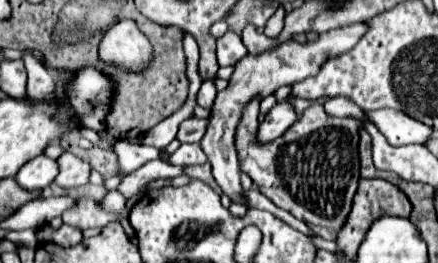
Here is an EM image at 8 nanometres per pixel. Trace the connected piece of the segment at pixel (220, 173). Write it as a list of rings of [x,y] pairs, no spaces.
[[[357,22],[351,26],[343,26],[343,28],[335,28],[325,34],[319,34],[319,38],[313,42],[299,44],[295,40],[287,40],[285,44],[279,44],[275,50],[257,54],[257,56],[247,54],[241,62],[235,64],[235,72],[229,78],[227,90],[217,94],[217,100],[209,118],[211,124],[207,128],[207,134],[201,140],[201,148],[207,154],[209,164],[213,168],[213,178],[221,186],[223,194],[231,198],[231,202],[245,204],[247,208],[251,208],[239,182],[239,160],[237,160],[237,150],[235,150],[235,130],[241,120],[241,108],[245,108],[245,104],[249,104],[255,96],[263,100],[265,96],[273,94],[277,88],[285,84],[295,84],[295,82],[305,80],[307,76],[315,76],[327,58],[333,58],[351,50],[361,40],[363,34],[365,34],[365,24]]]

